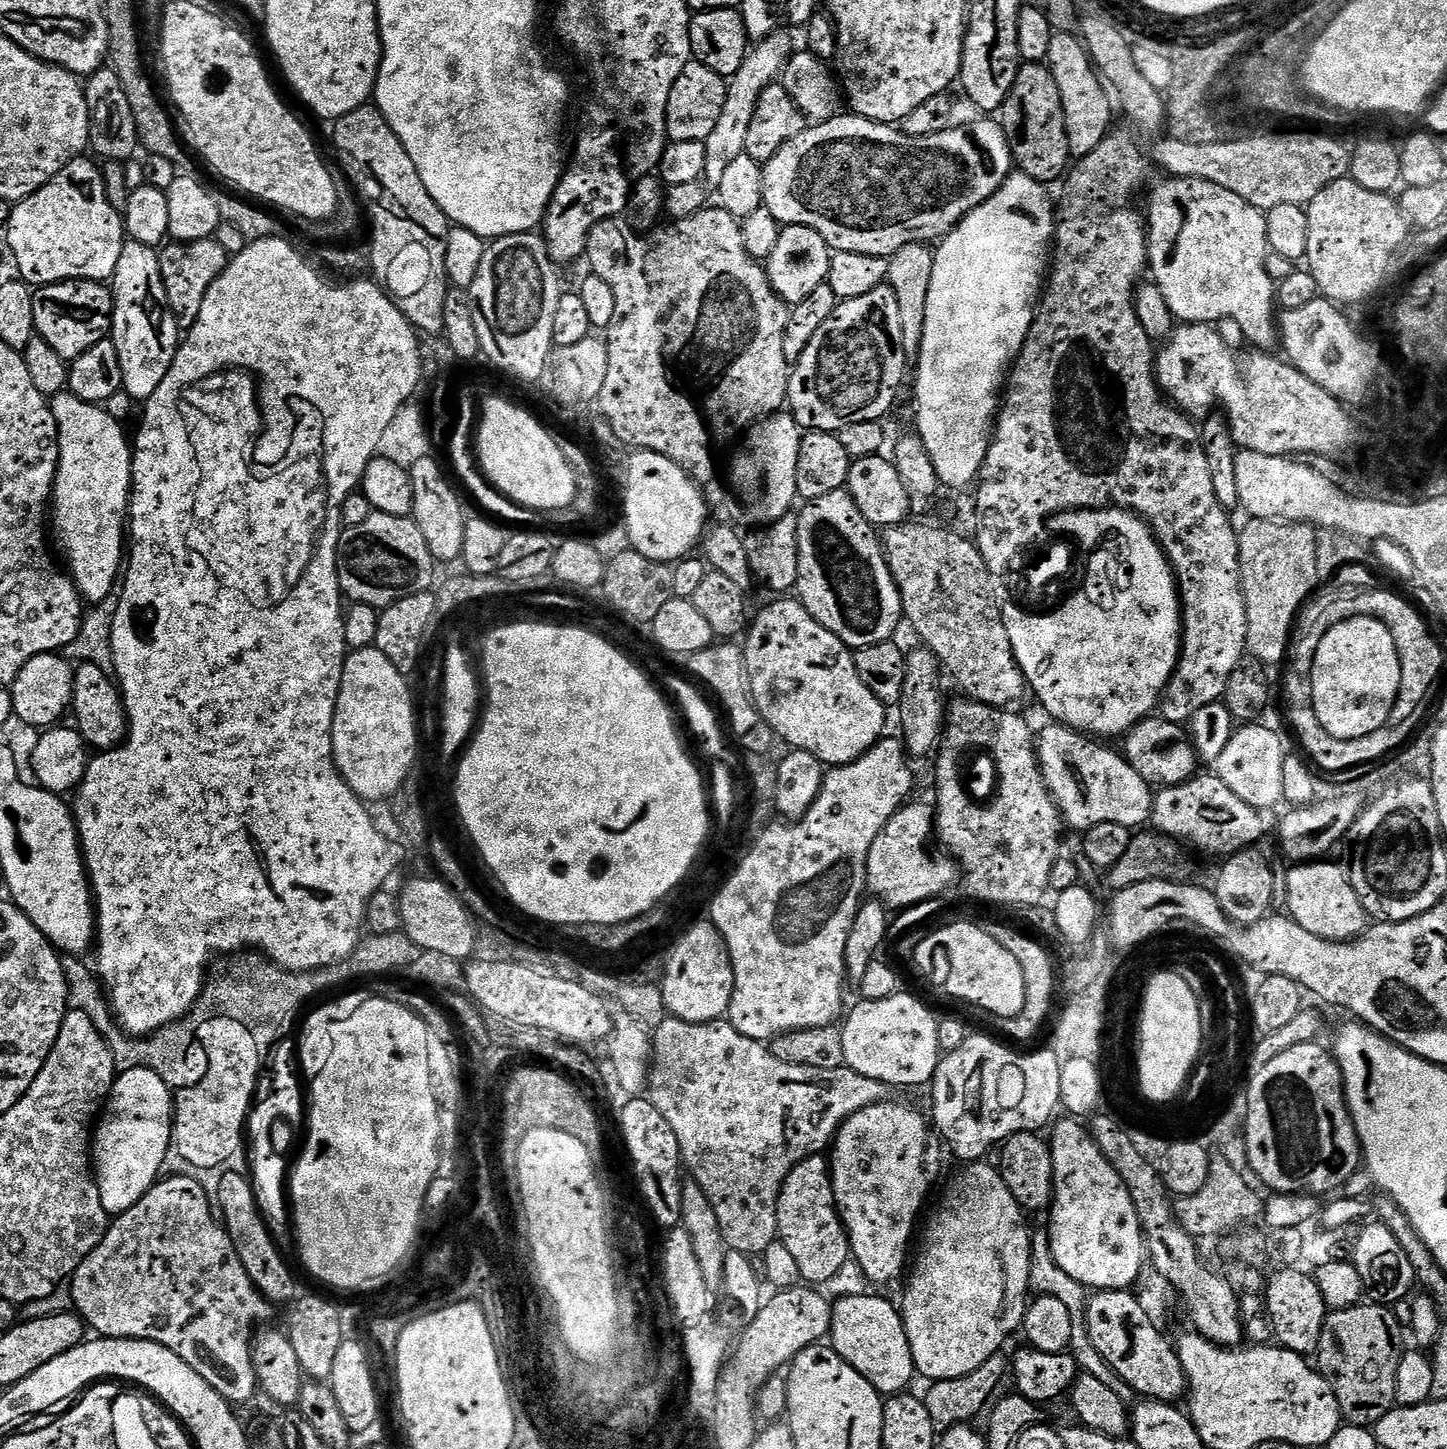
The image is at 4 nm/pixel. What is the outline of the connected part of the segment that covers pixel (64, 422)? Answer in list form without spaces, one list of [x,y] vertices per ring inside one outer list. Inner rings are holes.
[[[67,390],[51,397],[50,403],[60,442],[60,460],[56,463],[56,487],[52,489],[54,503],[50,508],[50,516],[54,524],[56,520],[60,544],[68,555],[66,568],[76,583],[76,589],[89,605],[100,604],[111,594],[112,587],[113,592],[117,587],[126,560],[126,517],[130,512],[134,448],[130,436],[124,433],[125,425],[110,418],[101,405],[82,402],[82,398]]]

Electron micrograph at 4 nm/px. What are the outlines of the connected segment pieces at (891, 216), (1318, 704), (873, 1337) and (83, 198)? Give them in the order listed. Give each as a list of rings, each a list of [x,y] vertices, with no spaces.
[[[837,114],[824,123],[813,123],[805,127],[798,138],[786,142],[774,158],[763,165],[764,170],[764,202],[763,207],[775,218],[781,226],[790,224],[804,224],[810,230],[818,230],[822,238],[826,238],[829,248],[833,252],[853,252],[854,254],[866,254],[867,256],[892,257],[898,250],[912,241],[936,242],[948,235],[965,216],[968,216],[982,202],[989,200],[1008,179],[1013,171],[1012,151],[1008,145],[1008,139],[1004,129],[992,118],[980,118],[973,124],[964,124],[961,128],[949,126],[944,132],[930,134],[928,137],[910,137],[900,130],[887,124],[875,124],[873,120],[867,120],[855,114]]]
[[[1355,616],[1349,620],[1344,620],[1338,626],[1334,626],[1334,630],[1330,630],[1326,634],[1326,638],[1322,638],[1321,644],[1318,645],[1318,654],[1314,658],[1314,666],[1312,667],[1312,709],[1320,726],[1325,728],[1334,738],[1339,740],[1368,740],[1379,728],[1388,724],[1395,698],[1398,696],[1398,686],[1401,679],[1402,670],[1400,669],[1399,654],[1390,630],[1381,620],[1376,620],[1372,616]]]
[[[844,1296],[833,1303],[830,1347],[885,1397],[903,1393],[916,1372],[901,1309],[880,1296]]]
[[[84,159],[71,160],[62,171],[54,174],[54,178],[50,178],[50,182],[46,182],[37,192],[13,207],[6,229],[8,248],[16,259],[19,279],[29,286],[61,284],[63,280],[108,282],[116,273],[118,258],[122,258],[126,243],[124,217],[114,210],[114,206],[110,206],[106,198],[104,173],[97,161]]]

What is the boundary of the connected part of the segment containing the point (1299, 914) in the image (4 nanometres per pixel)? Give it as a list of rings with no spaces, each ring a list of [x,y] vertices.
[[[1300,862],[1282,880],[1284,896],[1288,899],[1287,915],[1292,917],[1302,930],[1310,930],[1323,940],[1355,940],[1366,931],[1366,913],[1354,886],[1348,881],[1347,871],[1328,862]]]

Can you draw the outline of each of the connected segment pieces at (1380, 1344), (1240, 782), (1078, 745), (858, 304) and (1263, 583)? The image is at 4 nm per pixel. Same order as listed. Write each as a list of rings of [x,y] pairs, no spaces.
[[[1361,1302],[1353,1308],[1329,1311],[1324,1320],[1314,1360],[1326,1382],[1330,1382],[1334,1398],[1338,1398],[1340,1415],[1349,1425],[1375,1426],[1397,1407],[1394,1382],[1406,1332],[1401,1317],[1399,1320],[1392,1312],[1395,1311],[1391,1307],[1382,1304]]]
[[[1248,722],[1233,731],[1230,742],[1226,742],[1226,750],[1216,760],[1215,775],[1220,777],[1242,802],[1251,808],[1265,810],[1272,808],[1276,803],[1284,800],[1284,787],[1282,786],[1282,770],[1286,753],[1280,736],[1272,728],[1263,728],[1263,723]]]
[[[1055,722],[1049,723],[1049,728],[1039,729],[1038,755],[1040,757],[1040,769],[1044,775],[1044,781],[1052,797],[1056,799],[1056,805],[1060,807],[1060,815],[1067,827],[1087,830],[1114,822],[1118,826],[1126,826],[1129,830],[1145,827],[1152,816],[1153,802],[1155,800],[1153,787],[1148,784],[1134,766],[1130,766],[1119,751],[1111,752],[1103,748],[1103,743],[1089,738],[1083,732],[1076,732],[1073,728]]]
[[[883,283],[862,298],[837,303],[832,317],[814,334],[791,369],[787,407],[801,429],[814,432],[838,434],[846,426],[858,426],[858,422],[883,421],[904,384],[907,364],[909,367],[902,346],[898,298]]]
[[[1249,519],[1247,523],[1245,528],[1239,529],[1238,535],[1240,537],[1240,577],[1248,623],[1248,652],[1265,666],[1271,666],[1271,664],[1280,666],[1288,655],[1288,639],[1292,637],[1292,625],[1296,623],[1301,608],[1317,591],[1316,584],[1321,583],[1316,557],[1318,532],[1311,524],[1285,523],[1282,520]]]

